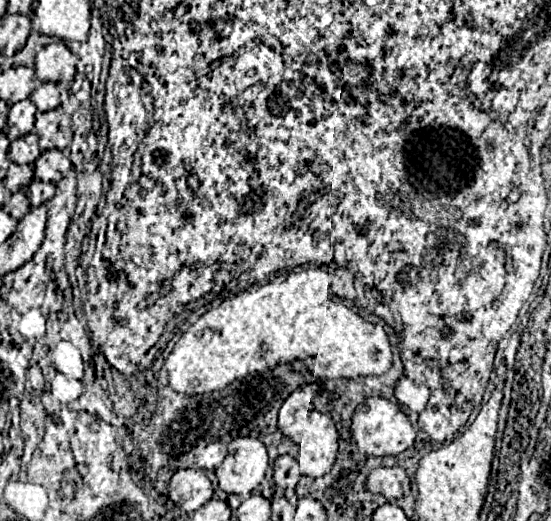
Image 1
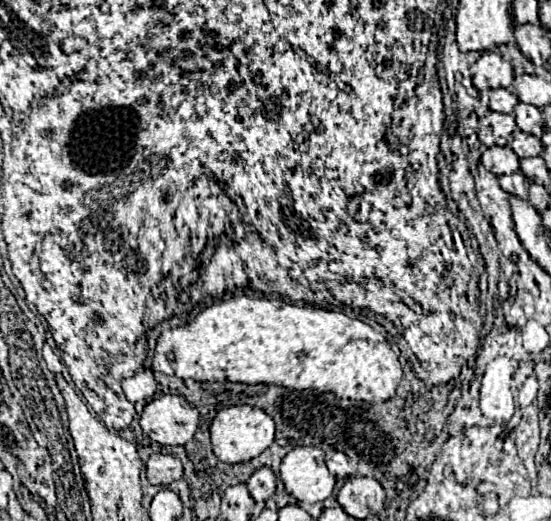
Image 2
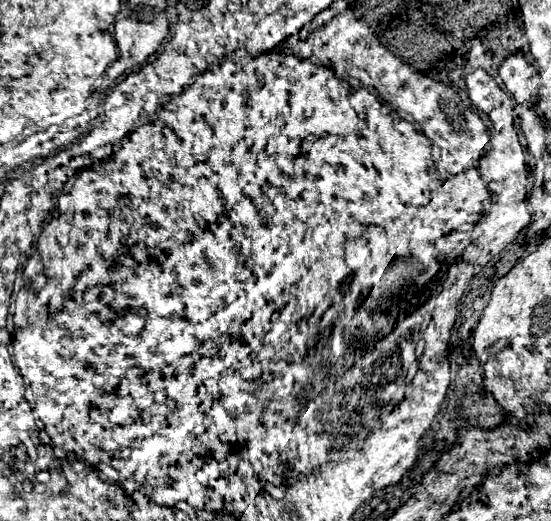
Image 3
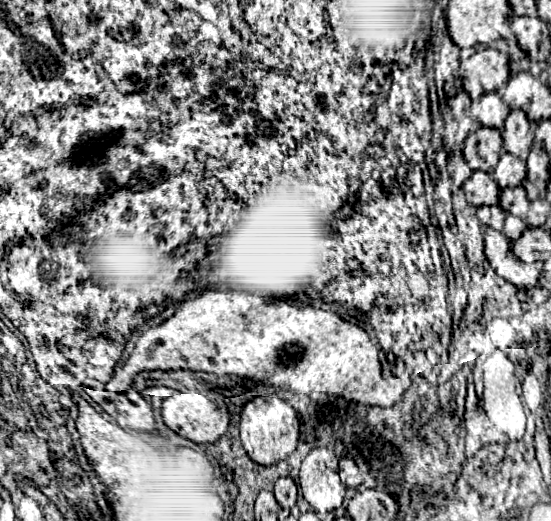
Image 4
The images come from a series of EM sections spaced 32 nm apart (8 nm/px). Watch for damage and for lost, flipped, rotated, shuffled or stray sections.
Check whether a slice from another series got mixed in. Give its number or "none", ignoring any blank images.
3

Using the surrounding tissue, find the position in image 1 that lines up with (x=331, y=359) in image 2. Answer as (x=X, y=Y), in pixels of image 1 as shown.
(x=234, y=348)

